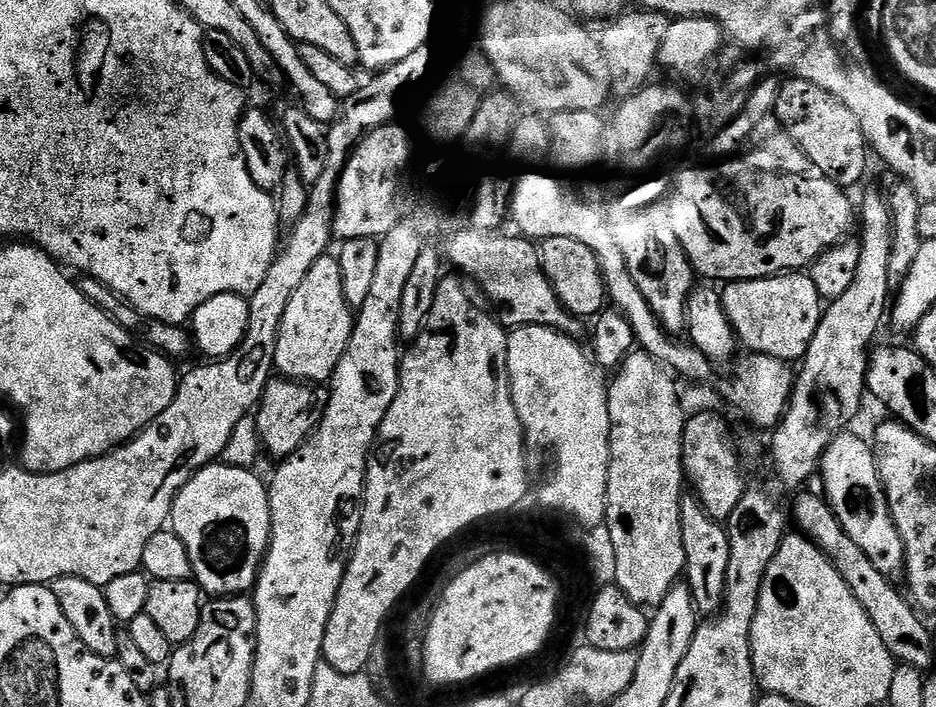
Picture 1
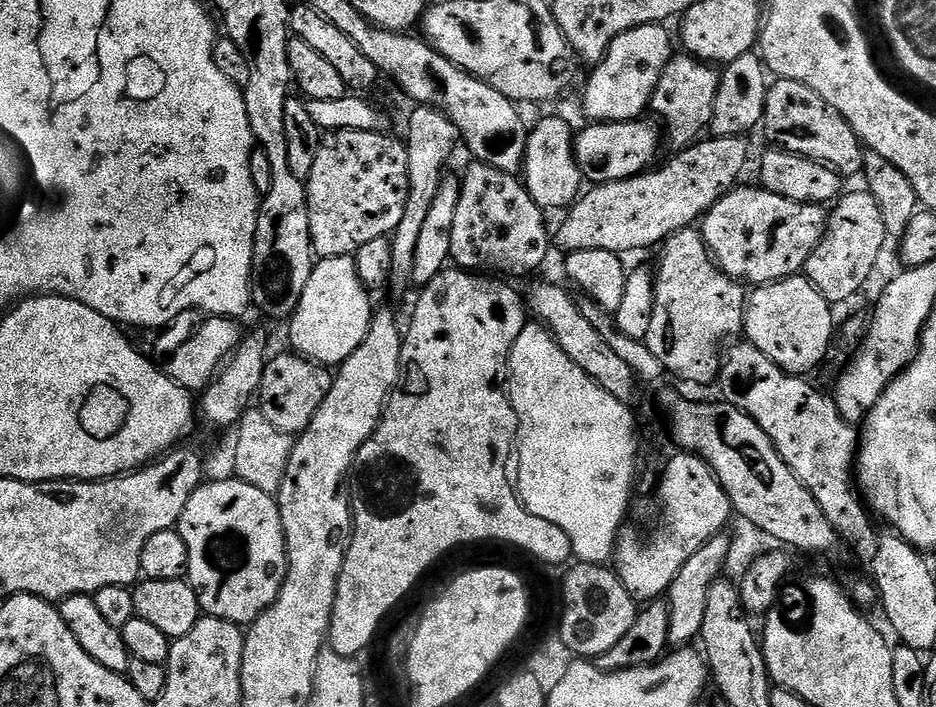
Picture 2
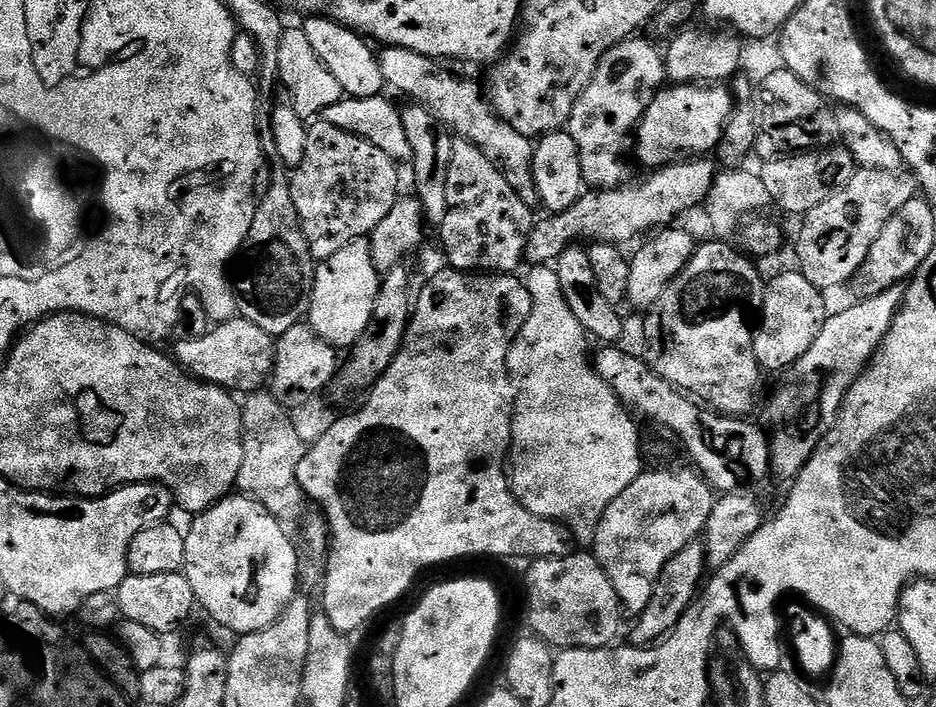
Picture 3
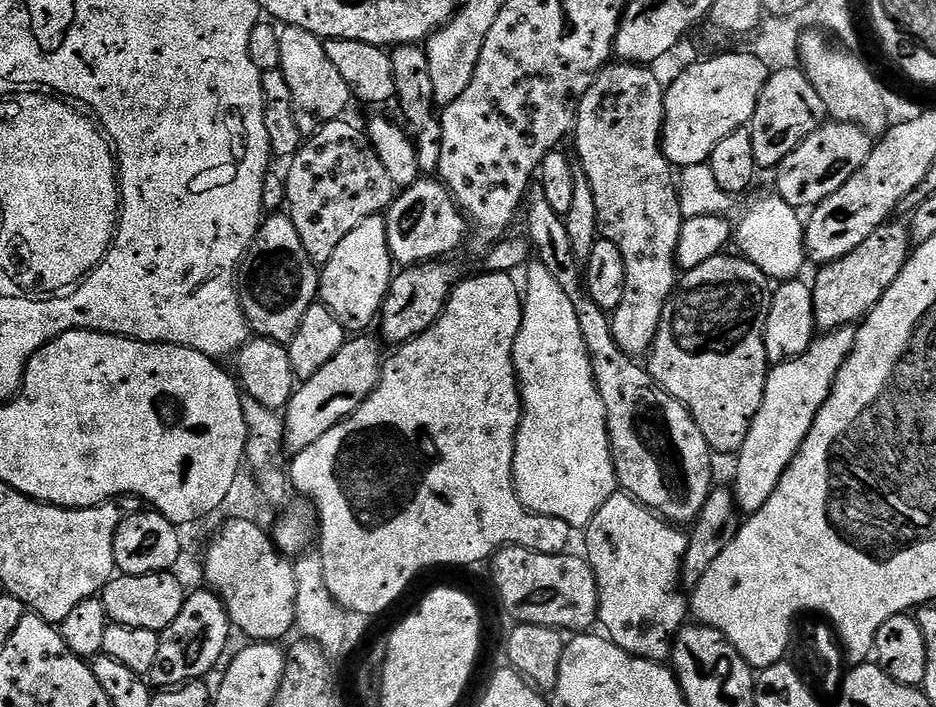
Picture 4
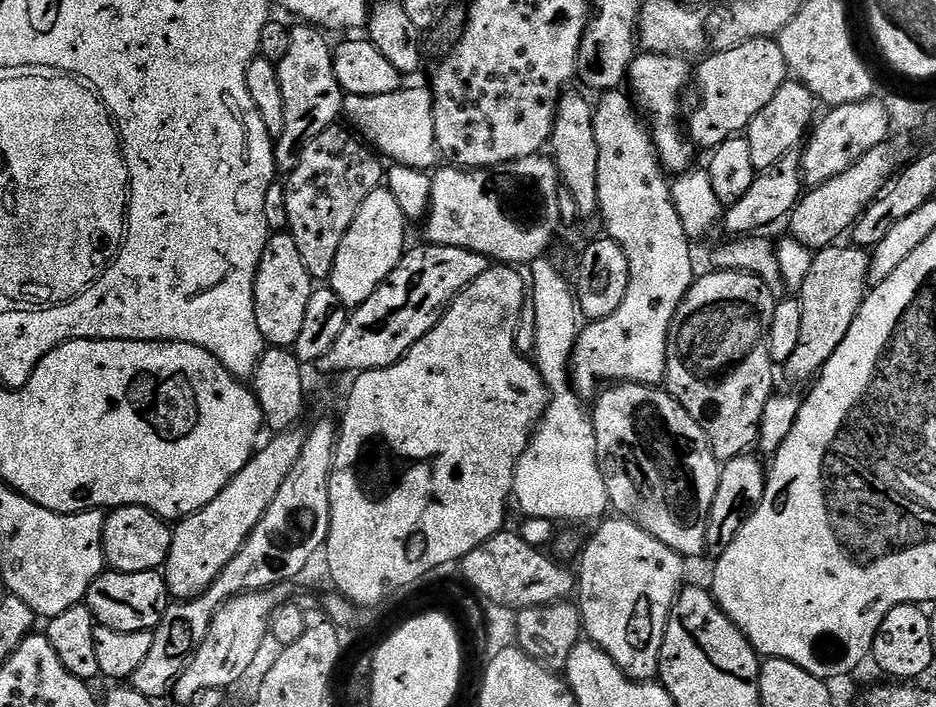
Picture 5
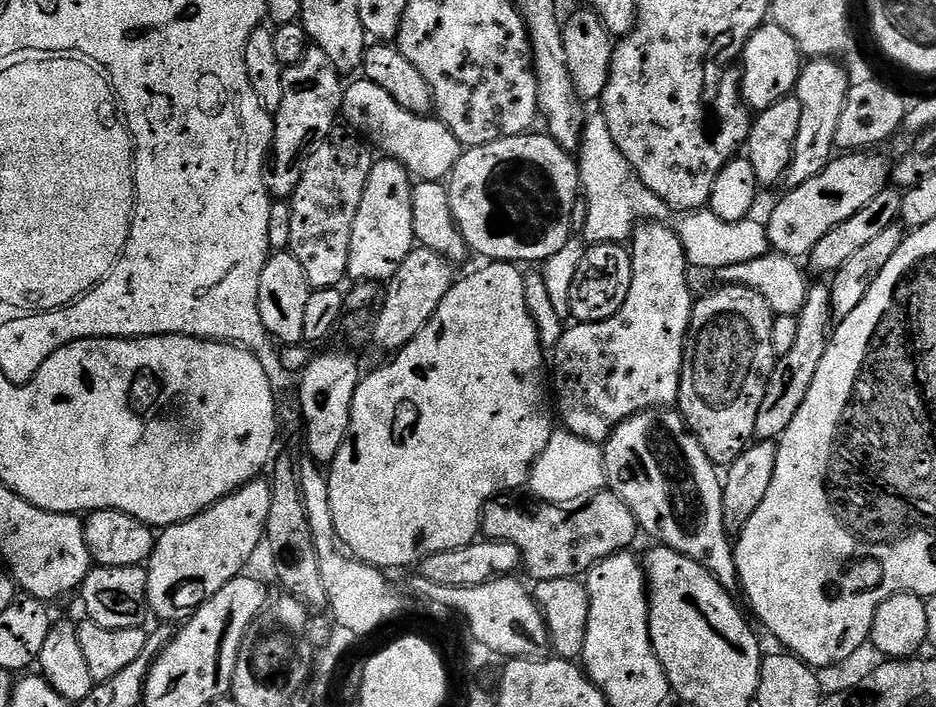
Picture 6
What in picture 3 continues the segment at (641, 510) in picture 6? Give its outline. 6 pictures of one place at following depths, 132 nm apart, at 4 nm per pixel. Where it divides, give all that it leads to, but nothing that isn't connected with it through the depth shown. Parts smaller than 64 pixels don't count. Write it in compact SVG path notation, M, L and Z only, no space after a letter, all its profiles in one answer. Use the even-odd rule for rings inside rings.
M384 46L379 49L378 55L384 83L389 89L397 88L398 91L410 96L411 101L431 108L445 128L451 130L457 137L471 141L491 158L497 168L504 173L506 182L514 186L518 198L526 202L526 206L534 210L541 207L538 186L534 184L533 141L527 136L518 134L514 126L510 126L500 117L481 85L479 88L474 81L455 76L450 69L443 68L448 66L414 50Z

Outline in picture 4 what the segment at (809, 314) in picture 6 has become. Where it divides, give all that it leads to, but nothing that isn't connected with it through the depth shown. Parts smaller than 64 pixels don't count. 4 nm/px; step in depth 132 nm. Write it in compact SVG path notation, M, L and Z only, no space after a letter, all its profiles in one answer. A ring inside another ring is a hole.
M889 222L884 227L874 230L874 234L870 234L870 238L866 238L866 242L862 242L862 246L858 246L858 250L850 250L850 254L846 254L846 258L838 258L834 262L823 265L817 271L820 273L817 274L816 281L811 281L810 287L814 298L816 327L821 333L833 332L836 328L846 328L863 321L864 317L871 312L872 307L880 301L882 294L886 294L886 290L894 282L894 278L898 278L898 274L902 274L914 245L909 225L896 223Z

